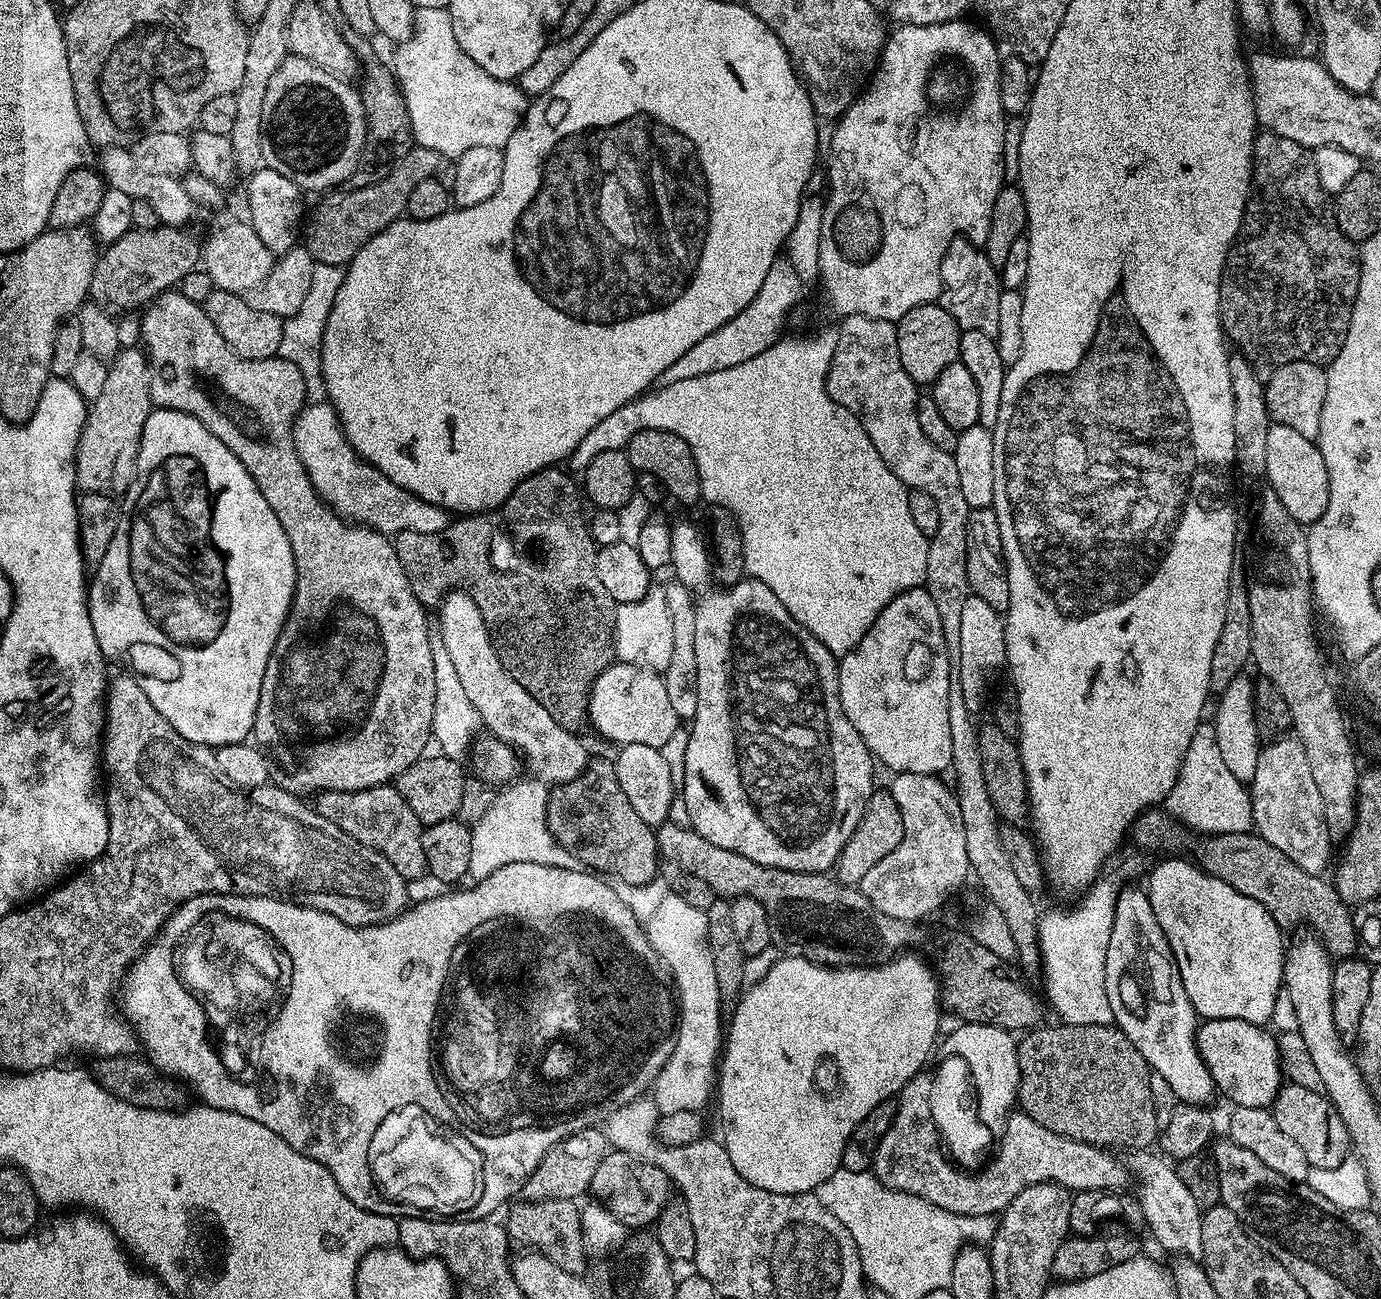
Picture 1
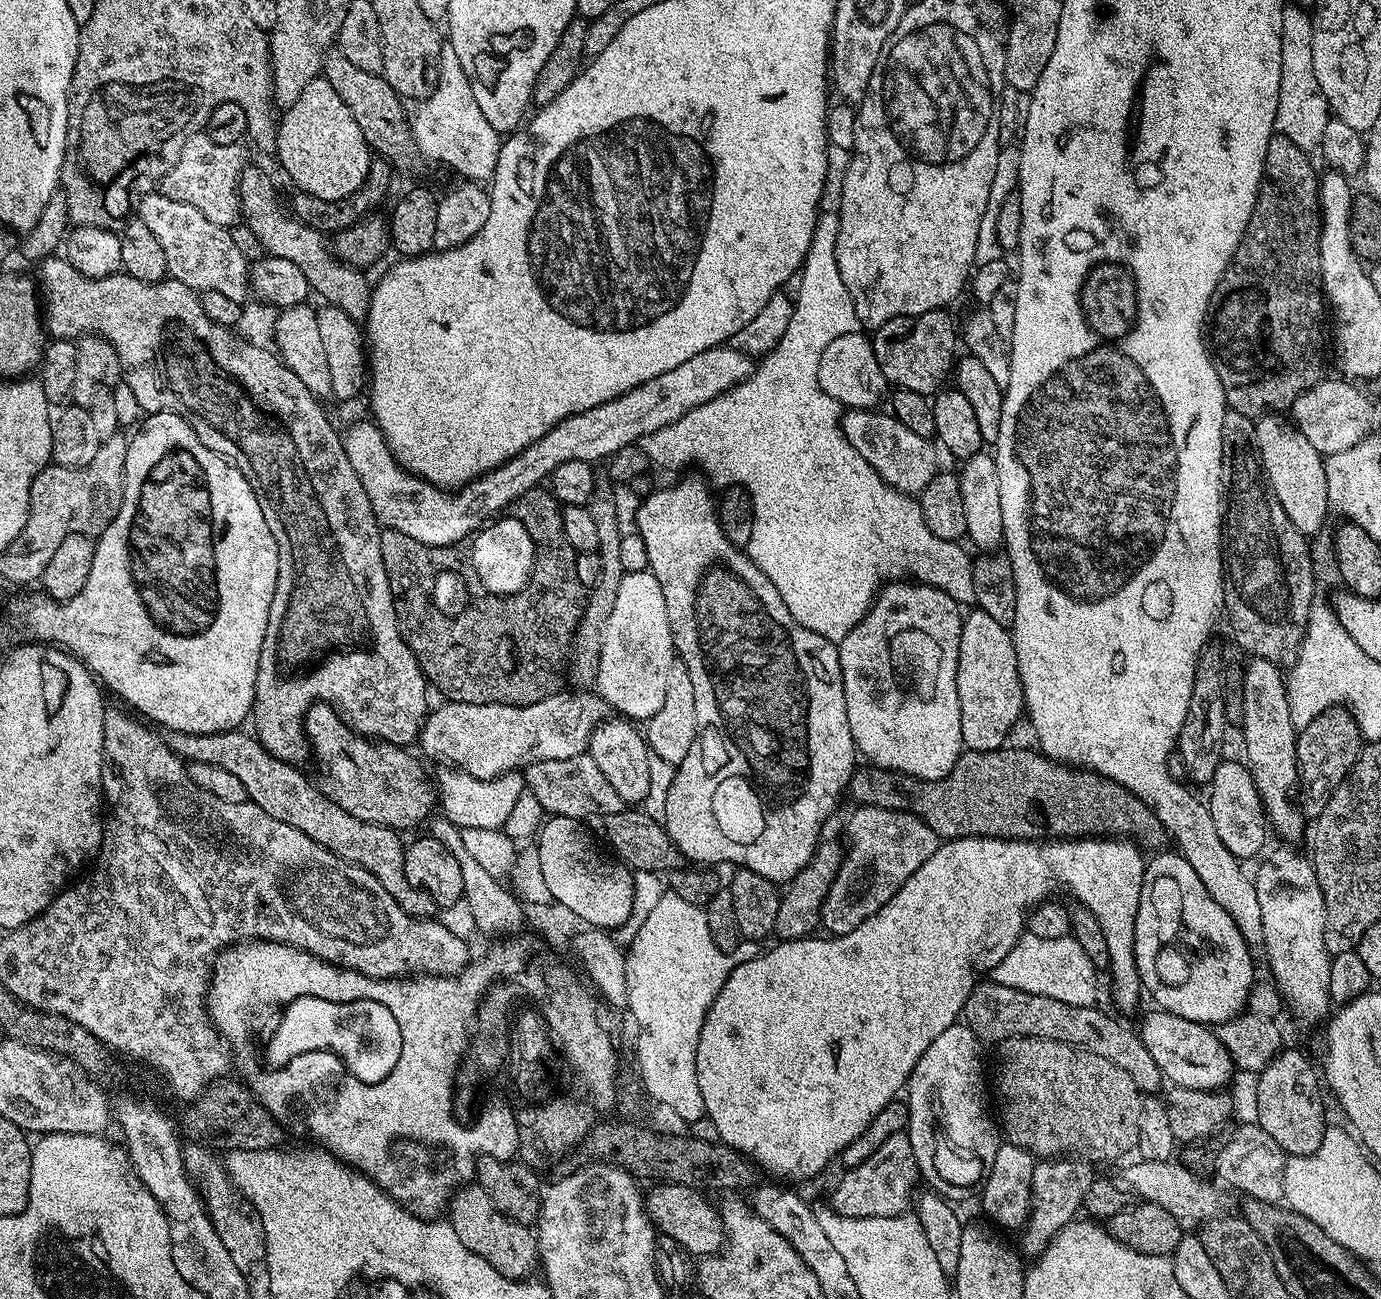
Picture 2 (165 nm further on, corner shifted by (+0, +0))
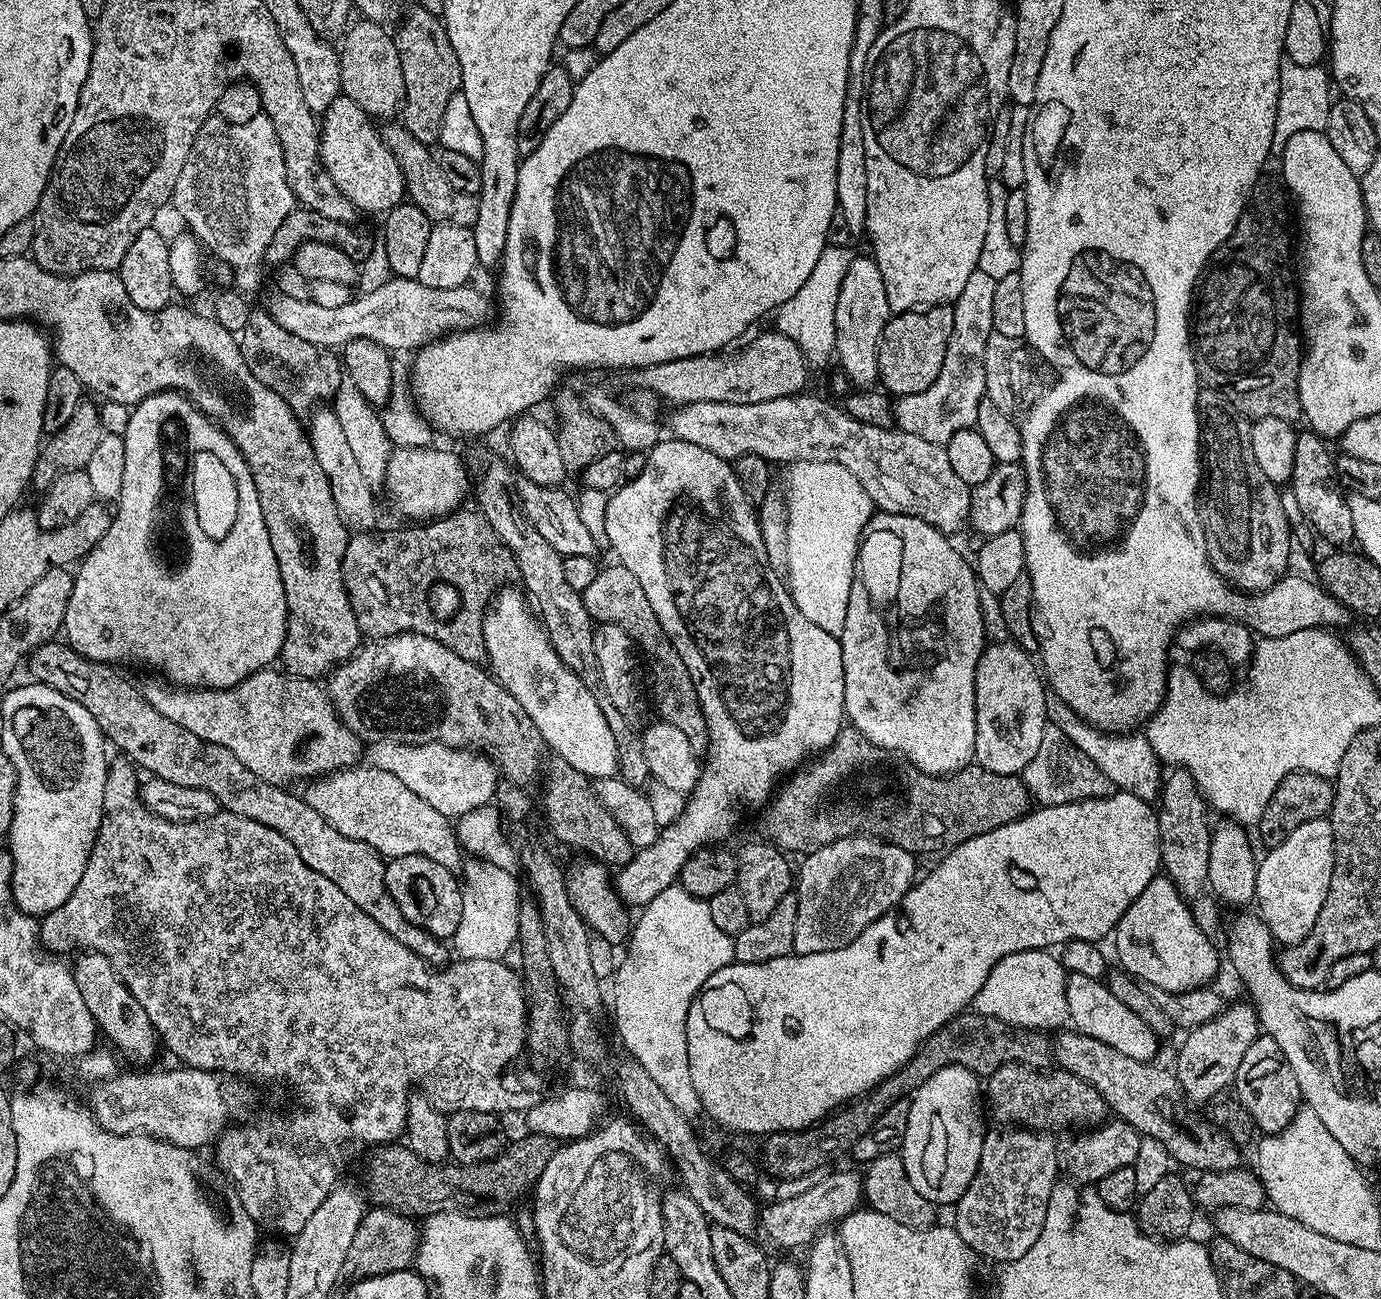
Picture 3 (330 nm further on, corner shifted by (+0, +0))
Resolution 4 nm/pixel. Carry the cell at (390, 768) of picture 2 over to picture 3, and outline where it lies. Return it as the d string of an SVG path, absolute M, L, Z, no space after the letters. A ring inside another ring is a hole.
M271 667L261 668L259 672L250 674L242 682L232 688L201 688L199 690L172 690L163 692L154 685L143 685L142 691L146 702L162 714L162 718L170 718L170 722L181 724L190 734L202 738L206 743L222 746L250 770L258 779L267 784L288 786L291 780L311 782L323 778L337 770L355 765L356 744L355 732L344 726L331 699L322 691L315 679L297 678L283 671L272 672Z

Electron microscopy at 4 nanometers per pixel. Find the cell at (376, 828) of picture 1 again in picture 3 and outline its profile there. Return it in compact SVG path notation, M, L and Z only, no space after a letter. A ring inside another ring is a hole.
M49 642L35 648L27 657L26 669L33 681L48 684L54 690L72 696L98 722L109 745L117 744L127 759L137 769L145 768L155 779L174 782L174 786L188 786L214 794L225 812L248 818L274 830L294 846L294 850L318 874L330 878L358 912L366 913L402 946L432 966L440 966L449 959L445 941L436 939L429 932L415 928L398 910L384 886L385 861L371 846L354 838L346 838L334 826L330 826L303 799L290 796L283 787L267 784L258 779L230 750L208 744L202 738L190 734L181 724L162 718L144 697L139 687L135 688L110 664L99 664L97 660L78 654L67 643Z

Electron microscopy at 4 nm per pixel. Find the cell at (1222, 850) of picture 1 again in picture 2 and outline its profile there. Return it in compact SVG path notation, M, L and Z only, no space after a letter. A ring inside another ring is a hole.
M1005 746L992 752L965 750L950 774L940 780L920 780L904 772L891 772L888 768L860 766L852 773L847 795L853 796L857 805L889 808L895 812L911 812L941 841L961 840L971 836L996 836L999 840L1035 840L1036 828L1045 828L1047 835L1062 840L1090 840L1093 838L1119 838L1131 840L1141 849L1160 850L1170 840L1166 825L1157 818L1155 811L1143 800L1126 790L1124 784L1114 782L1109 776L1102 776L1079 766L1067 766L1048 759L1039 751L1028 748Z

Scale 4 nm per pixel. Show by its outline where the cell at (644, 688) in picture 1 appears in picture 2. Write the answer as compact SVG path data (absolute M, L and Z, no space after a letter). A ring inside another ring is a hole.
M559 690L552 695L542 698L525 708L508 705L472 705L470 702L444 702L441 708L433 707L424 722L418 737L419 751L425 757L433 756L438 762L447 762L463 772L468 772L478 780L494 780L523 769L529 764L540 760L557 760L585 755L588 739L592 731L599 728L609 719L610 707L595 691L592 690Z

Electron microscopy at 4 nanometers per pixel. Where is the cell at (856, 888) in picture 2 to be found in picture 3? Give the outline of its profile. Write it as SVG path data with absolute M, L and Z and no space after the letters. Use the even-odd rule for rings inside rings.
M847 836L807 853L794 876L797 914L792 952L797 956L838 950L870 922L897 907L917 879L917 857L879 836Z

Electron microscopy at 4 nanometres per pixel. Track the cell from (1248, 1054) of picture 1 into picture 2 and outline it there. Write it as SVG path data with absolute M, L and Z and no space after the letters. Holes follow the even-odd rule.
M1152 1010L1138 1027L1138 1035L1169 1085L1214 1092L1223 1089L1234 1073L1231 1054L1209 1025L1190 1022L1190 1018L1178 1018L1178 1014L1163 1010Z

